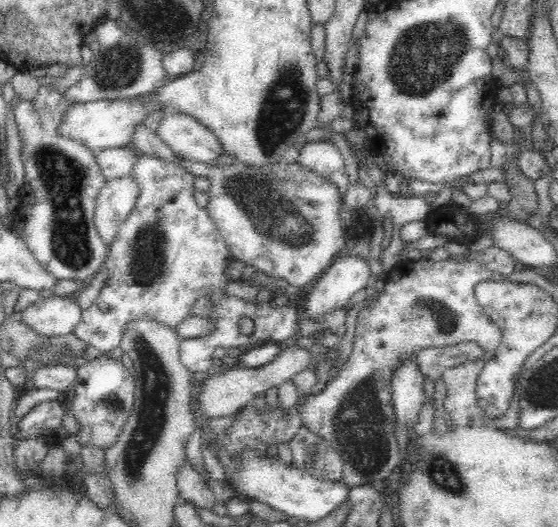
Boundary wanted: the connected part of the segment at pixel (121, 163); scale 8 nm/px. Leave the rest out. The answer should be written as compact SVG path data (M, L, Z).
M130 146L102 150L95 156L106 181L128 176L139 158L140 155Z

